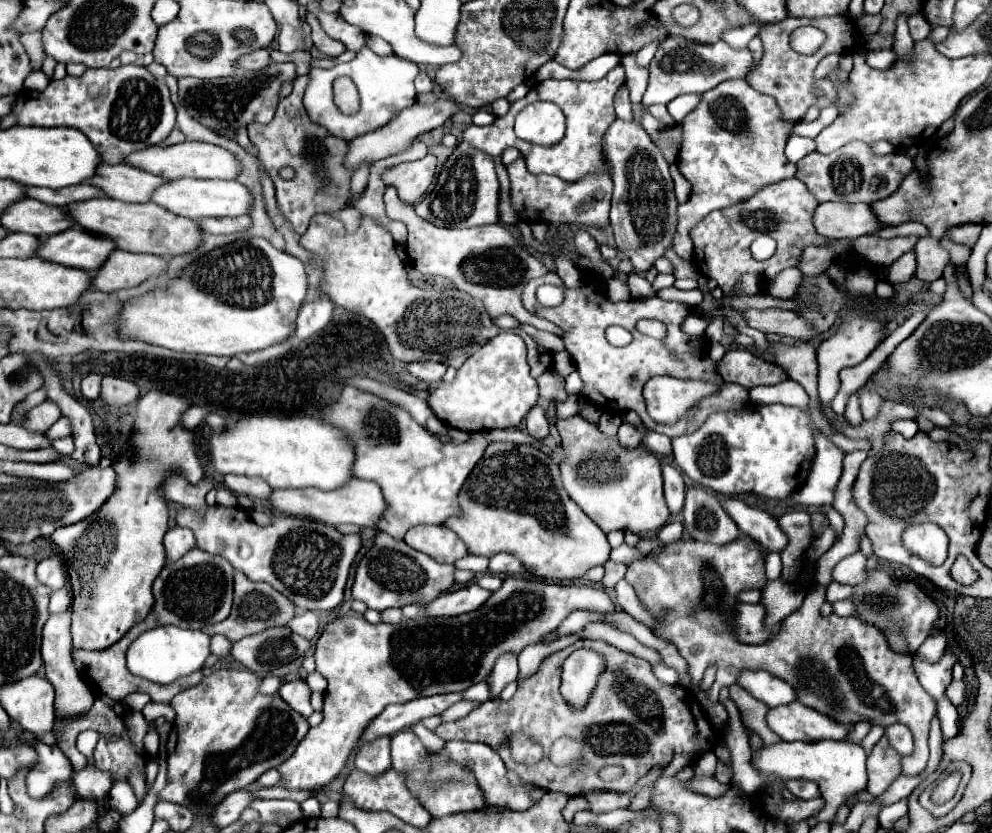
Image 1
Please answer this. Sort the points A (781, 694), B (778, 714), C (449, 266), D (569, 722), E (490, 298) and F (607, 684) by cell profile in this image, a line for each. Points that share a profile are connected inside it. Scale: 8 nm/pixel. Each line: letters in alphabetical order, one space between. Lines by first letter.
A
B
C E
D F

